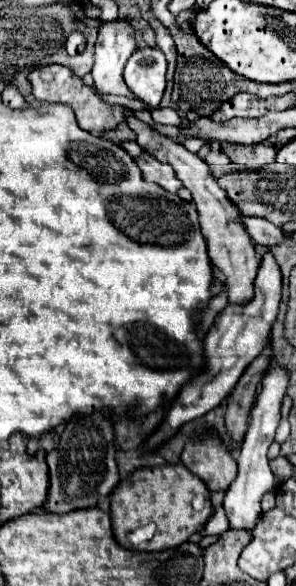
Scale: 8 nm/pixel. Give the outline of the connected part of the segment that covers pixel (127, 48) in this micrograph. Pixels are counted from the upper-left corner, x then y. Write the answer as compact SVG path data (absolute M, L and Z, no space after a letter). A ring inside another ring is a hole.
M118 18L114 22L102 22L96 38L96 58L94 58L94 88L104 94L122 94L132 98L122 70L130 54L136 50L136 32L128 18Z

